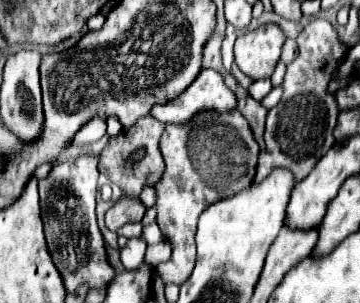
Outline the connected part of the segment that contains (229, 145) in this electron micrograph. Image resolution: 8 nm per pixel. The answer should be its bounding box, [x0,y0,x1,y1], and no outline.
[155,110,259,284]

